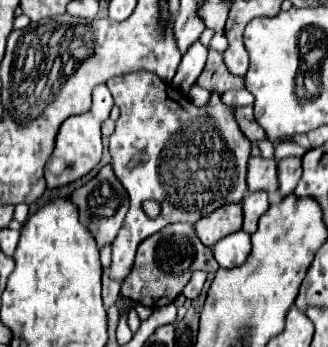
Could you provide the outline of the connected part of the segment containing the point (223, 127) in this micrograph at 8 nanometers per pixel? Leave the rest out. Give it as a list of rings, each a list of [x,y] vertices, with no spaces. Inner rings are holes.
[[[131,72],[125,76],[115,76],[107,80],[107,88],[111,90],[115,104],[121,110],[121,116],[115,122],[115,132],[109,136],[111,166],[117,180],[123,184],[131,200],[125,222],[111,244],[113,262],[111,262],[109,276],[121,282],[129,274],[133,266],[135,250],[145,238],[159,232],[167,224],[175,224],[175,222],[197,224],[203,216],[211,214],[213,210],[243,200],[243,194],[247,190],[245,174],[247,174],[247,160],[251,154],[251,142],[239,130],[233,118],[233,108],[225,106],[219,100],[217,92],[211,94],[209,108],[197,108],[183,92],[159,80],[159,76],[155,76],[153,72]],[[147,200],[155,200],[161,204],[161,214],[157,218],[149,218],[145,214],[143,202]]]

